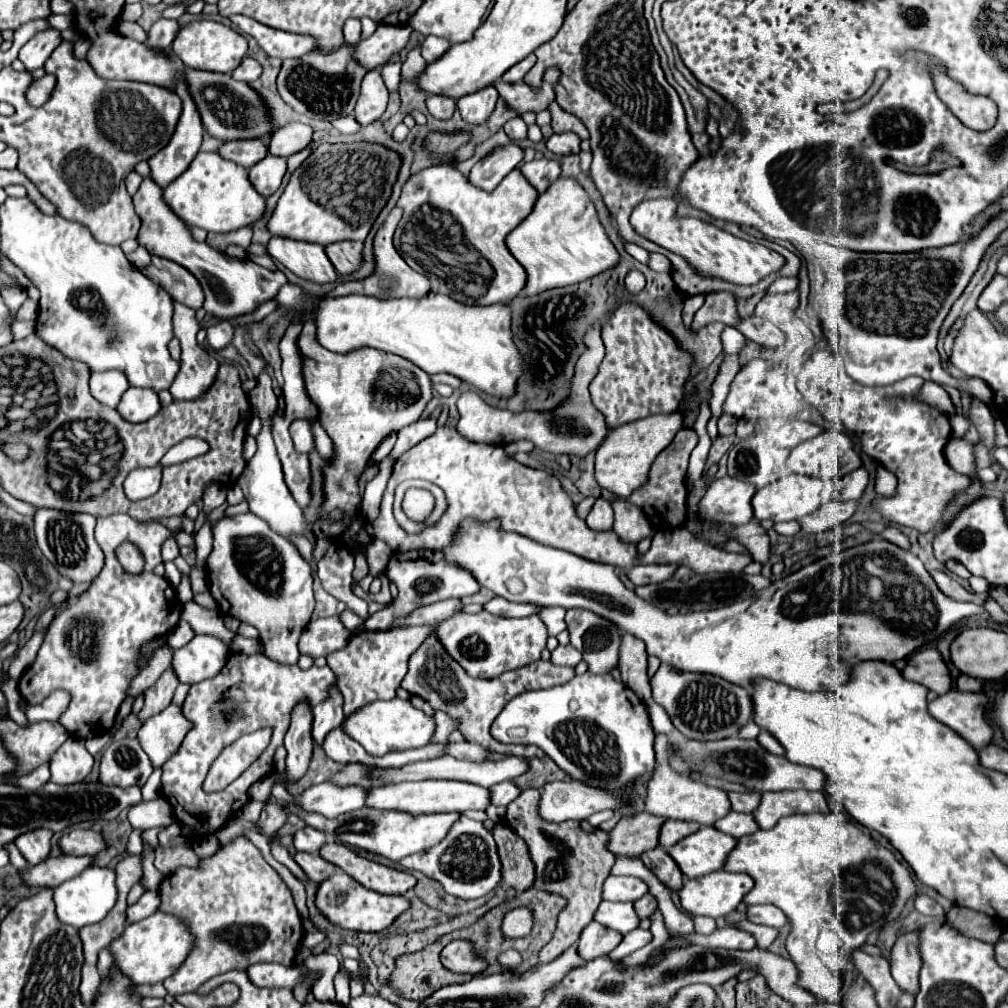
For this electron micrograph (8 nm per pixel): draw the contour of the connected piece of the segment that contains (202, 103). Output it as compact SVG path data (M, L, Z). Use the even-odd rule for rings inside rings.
M186 71L186 79L190 85L190 93L198 105L198 111L204 121L204 129L222 139L254 139L268 137L274 127L266 117L266 107L260 97L242 81L232 79L228 73L208 73L208 71Z

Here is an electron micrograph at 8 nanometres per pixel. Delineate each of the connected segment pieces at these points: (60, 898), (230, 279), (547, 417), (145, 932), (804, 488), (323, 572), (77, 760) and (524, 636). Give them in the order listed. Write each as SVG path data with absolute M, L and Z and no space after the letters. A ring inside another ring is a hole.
M88 867L84 873L74 877L72 881L64 881L60 887L54 889L54 903L56 903L56 915L62 923L68 923L76 929L82 929L86 925L102 921L108 911L116 903L116 885L114 885L114 869L108 867Z
M146 177L134 195L134 207L136 213L142 219L142 227L138 233L140 245L148 247L152 255L160 255L166 259L172 259L180 265L184 265L188 271L196 273L206 301L204 309L214 315L214 317L224 317L224 319L234 319L246 313L252 313L258 309L258 305L270 301L276 297L280 287L286 283L286 277L282 271L270 271L254 261L244 259L234 259L226 253L220 253L206 243L198 243L192 239L190 229L170 211L170 207L162 201L162 187L156 185L150 177Z
M594 323L586 337L586 351L582 353L582 357L576 363L576 375L572 381L572 393L568 397L568 401L564 405L560 405L556 411L550 413L510 413L510 411L502 411L502 409L494 409L490 405L486 405L480 395L476 393L462 393L462 397L458 399L458 411L460 411L460 421L456 425L456 431L472 441L472 443L488 443L488 445L508 445L520 439L532 441L534 447L550 451L550 453L568 453L568 455L586 455L590 451L594 451L602 439L606 437L606 421L604 415L592 405L590 401L590 393L588 393L588 385L594 379L594 375L598 373L598 365L604 357L604 345L600 339L600 323Z
M156 911L154 915L150 915L138 923L128 925L126 931L108 945L108 949L114 957L114 967L122 975L126 975L132 983L164 981L180 967L180 963L186 959L190 947L192 947L192 937L190 937L186 925L182 925L182 921L178 921L174 915L160 913L160 911Z
M786 475L754 493L754 497L752 497L754 517L758 521L772 519L774 523L780 523L780 521L794 521L804 515L810 515L816 509L820 509L822 505L826 505L830 501L838 501L833 499L833 493L836 490L836 481L840 478L842 477L822 481L822 479L806 477L806 475Z
M330 545L322 561L318 561L318 579L330 595L344 601L350 611L354 611L364 621L368 619L368 603L352 593L352 571L354 557L344 545Z
M68 737L68 741L56 751L56 755L50 761L50 781L56 785L74 785L84 781L92 767L94 757L84 747L84 741Z
M488 611L470 615L458 613L438 627L438 637L446 645L448 653L468 671L472 677L498 677L504 671L520 669L540 659L542 649L546 647L546 625L538 615L522 617L522 619L508 619L498 617ZM470 641L470 649L468 649Z

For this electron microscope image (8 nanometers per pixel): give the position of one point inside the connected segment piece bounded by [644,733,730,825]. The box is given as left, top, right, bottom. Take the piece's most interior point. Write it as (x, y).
(668, 795)

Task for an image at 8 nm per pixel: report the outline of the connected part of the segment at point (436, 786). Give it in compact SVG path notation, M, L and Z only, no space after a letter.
M416 781L416 783L400 783L400 785L382 785L372 787L366 795L366 807L382 809L382 811L404 811L412 815L424 813L450 813L450 811L466 811L466 809L486 809L488 805L488 789L464 783L464 781Z

